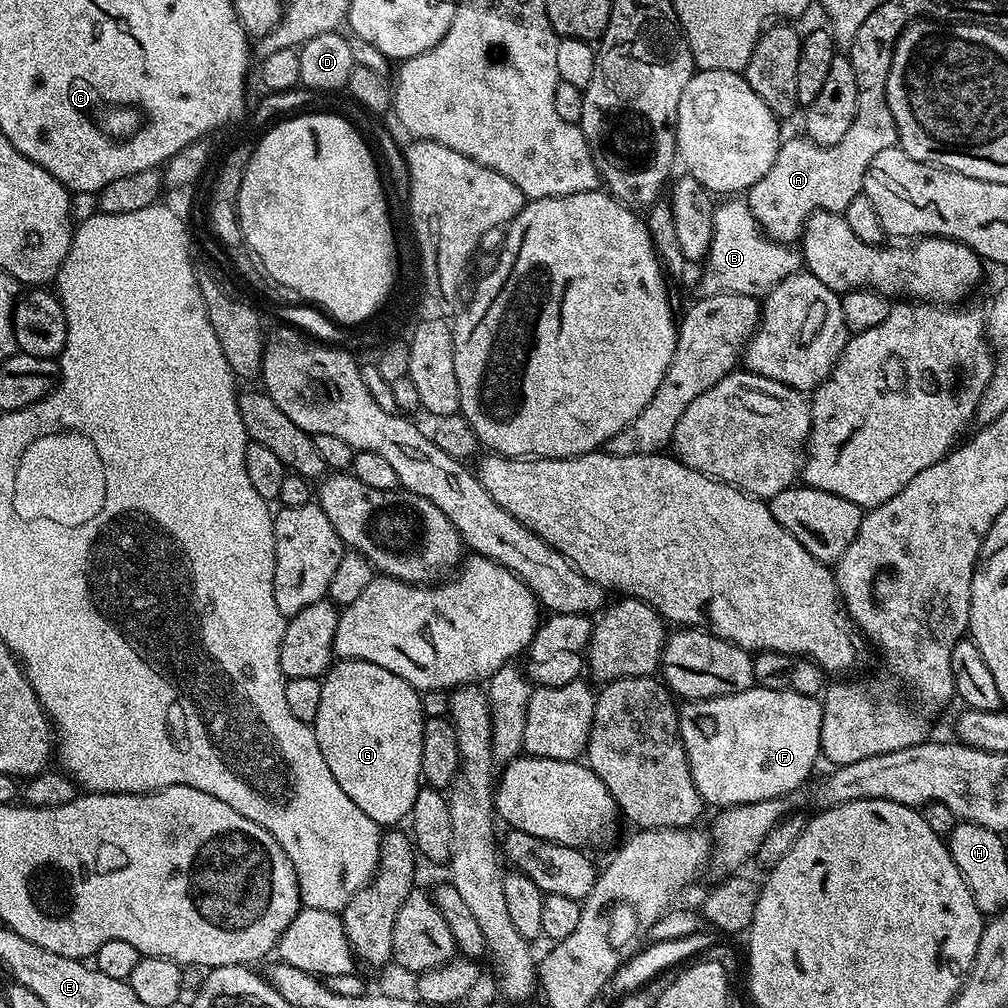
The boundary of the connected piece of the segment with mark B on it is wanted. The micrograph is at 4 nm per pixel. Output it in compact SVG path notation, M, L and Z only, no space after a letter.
M728 198L723 202L725 204L716 204L714 234L702 264L704 277L700 284L707 295L737 292L760 298L778 282L782 282L782 278L801 271L801 253L795 247L779 244L765 236L747 202L740 198Z

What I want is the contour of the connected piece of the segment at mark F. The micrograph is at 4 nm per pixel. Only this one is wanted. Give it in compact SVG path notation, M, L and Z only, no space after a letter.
M759 686L747 688L733 696L715 696L709 700L689 700L679 705L680 737L686 750L694 786L705 805L713 809L729 808L731 804L749 804L789 796L809 783L808 775L821 759L823 703L815 696L798 694L792 688L766 690Z

